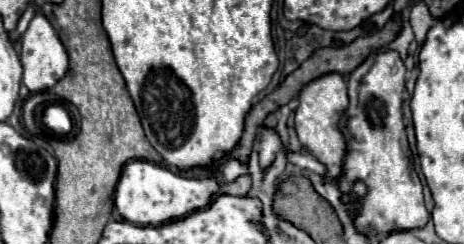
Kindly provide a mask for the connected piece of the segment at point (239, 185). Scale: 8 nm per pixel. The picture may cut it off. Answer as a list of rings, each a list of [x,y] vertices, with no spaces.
[[[241,175],[235,181],[224,183],[220,186],[221,193],[233,193],[233,195],[247,195],[251,189],[251,175]]]

